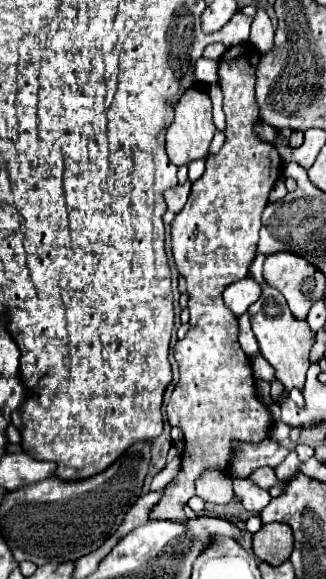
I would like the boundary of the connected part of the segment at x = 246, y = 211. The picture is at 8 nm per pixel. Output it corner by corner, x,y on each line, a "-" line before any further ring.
244,42
244,44
236,44
236,46
228,48
228,50
222,54
220,64
218,64
218,84
220,84
220,88
222,88
222,92
224,92
226,142
222,144
220,152
210,154
210,156
206,158
206,170
204,170
202,178
198,178
196,182
192,182
192,192
190,192
190,196
188,196
188,202
186,202
186,206
176,214
176,218
174,218
174,222
172,222
172,232
170,232
170,236
172,236
172,254
174,254
174,262
176,262
178,272
180,272
180,274
186,278
186,282
188,282
188,294
190,294
188,310
190,310
190,326
192,326
192,328
188,330
186,338
180,340
180,342
174,346
174,356
176,356
176,362
178,362
178,366
180,366
180,380
178,380
178,384
176,384
172,396
170,396
170,404
168,404
168,408
166,408
168,422
170,422
172,426
180,426
180,428
184,430
184,444
186,444
186,446
184,446
184,454
182,454
182,472
174,478
172,486
166,490
166,496
152,508
150,518
158,518
158,520
186,520
186,514
182,512
182,504
188,502
188,500
194,496
194,480
196,480
206,468
220,468
220,470
226,470
226,468
228,468
228,462
230,462
230,442
232,442
232,440
260,442
260,440
264,440
264,438
268,436
268,430
270,430
272,424
274,424
274,422
272,422
272,416
270,416
270,412
268,412
268,408
256,398
256,392
254,392
256,388
254,388
254,376
252,376
250,360
248,360
248,356
242,352
242,348
240,348
240,344
238,344
238,318
236,318
236,316
224,306
224,302
222,302
222,290
224,290
228,284
246,278
246,274
248,274
250,262
252,262
254,256
256,256
256,240
258,240
258,230
260,230
260,216
262,216
262,212
264,212
264,206
268,204
268,194
270,194
272,186
276,184
276,180
282,176
282,168
284,168
282,158
280,158
276,146
270,144
270,142
266,142
266,140
262,140
262,138
254,132
254,126
256,126
256,122
260,120
260,108
258,108
258,104
256,104
256,96
254,96
254,82
256,82
256,68
258,68
258,62
260,62
260,54
258,54
258,50
256,50
252,44
248,44
248,42

